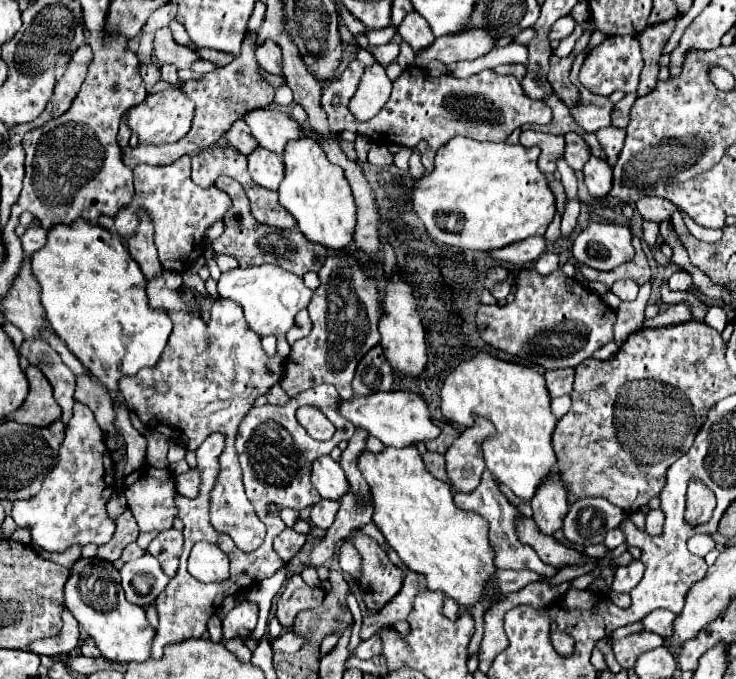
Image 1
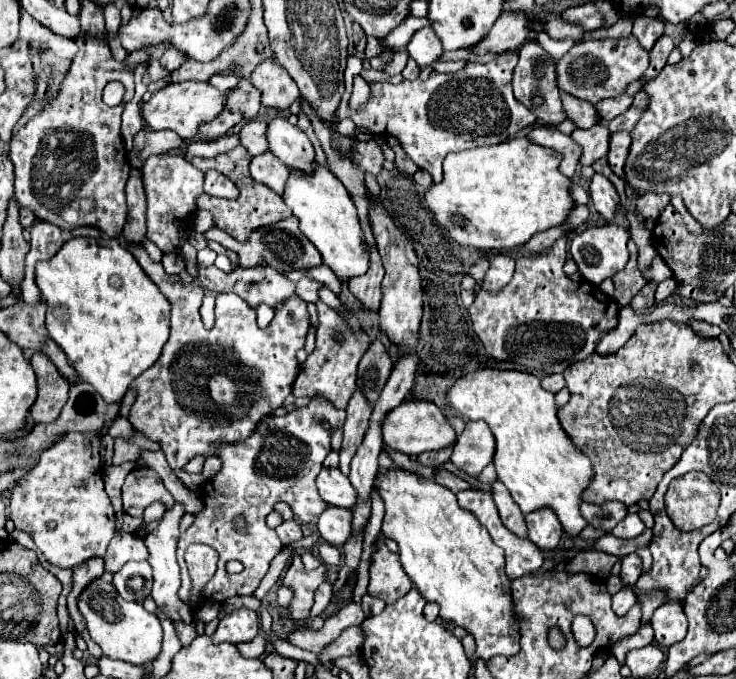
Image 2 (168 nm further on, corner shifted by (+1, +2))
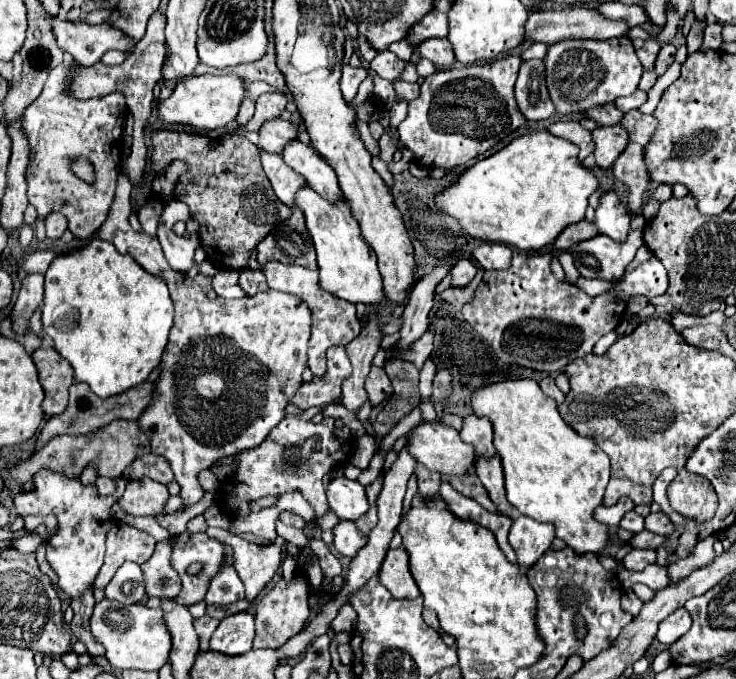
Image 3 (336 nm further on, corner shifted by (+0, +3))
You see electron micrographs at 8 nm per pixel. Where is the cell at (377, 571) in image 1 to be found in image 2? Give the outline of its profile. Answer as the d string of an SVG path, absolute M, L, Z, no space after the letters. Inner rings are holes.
M383 541L377 543L377 549L371 557L369 575L369 595L383 599L385 603L395 603L411 589L411 579L407 573L403 573L399 557L391 553Z

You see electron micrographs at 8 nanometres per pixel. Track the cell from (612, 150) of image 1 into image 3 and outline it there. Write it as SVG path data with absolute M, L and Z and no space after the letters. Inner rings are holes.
M630 142L622 156L618 156L614 162L612 172L630 188L628 206L632 212L638 212L642 208L642 194L650 184L650 172L644 162L644 148L636 142Z

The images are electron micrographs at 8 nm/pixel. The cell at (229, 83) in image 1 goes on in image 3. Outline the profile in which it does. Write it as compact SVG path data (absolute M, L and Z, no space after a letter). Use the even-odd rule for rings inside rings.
M246 98L246 100L242 102L242 106L240 106L238 116L236 116L238 126L246 126L246 124L248 124L248 120L250 120L252 116L254 116L254 102L252 102L250 98Z

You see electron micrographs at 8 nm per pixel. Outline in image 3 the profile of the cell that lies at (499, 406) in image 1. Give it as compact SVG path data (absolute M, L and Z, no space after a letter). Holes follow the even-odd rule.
M504 380L484 386L472 394L472 408L476 416L486 416L494 426L494 446L502 458L508 502L520 510L520 514L532 520L554 524L556 536L564 540L566 546L576 554L600 554L608 544L608 526L594 520L592 514L596 506L602 504L602 496L610 478L608 454L596 446L594 440L576 434L558 414L558 404L544 396L534 380Z

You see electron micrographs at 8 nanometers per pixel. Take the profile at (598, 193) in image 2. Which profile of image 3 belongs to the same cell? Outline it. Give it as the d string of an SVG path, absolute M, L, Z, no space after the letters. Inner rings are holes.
M614 192L602 196L600 206L596 208L596 226L600 234L610 236L616 242L624 242L630 232L630 210L626 210Z

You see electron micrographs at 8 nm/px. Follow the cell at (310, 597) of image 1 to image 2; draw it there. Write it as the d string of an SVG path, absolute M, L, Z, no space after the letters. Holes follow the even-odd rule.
M293 555L291 567L281 579L281 587L289 587L293 591L293 599L289 601L287 613L293 619L307 619L314 604L314 593L318 586L326 580L325 565L315 571L305 571L300 555Z

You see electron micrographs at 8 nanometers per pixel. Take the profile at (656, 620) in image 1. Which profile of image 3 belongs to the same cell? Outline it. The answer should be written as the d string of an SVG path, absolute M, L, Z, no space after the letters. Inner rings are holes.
M678 608L674 614L670 614L666 620L660 622L658 626L658 634L656 634L656 640L670 646L674 644L680 636L684 636L692 626L692 618L688 614L686 608Z

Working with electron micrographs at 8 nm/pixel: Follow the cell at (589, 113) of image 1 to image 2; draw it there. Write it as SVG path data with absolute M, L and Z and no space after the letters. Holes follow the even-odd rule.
M623 95L623 97L613 97L613 99L607 99L607 101L599 101L599 105L595 105L597 113L599 113L599 119L603 123L615 119L617 115L625 113L627 107L631 105L631 97Z

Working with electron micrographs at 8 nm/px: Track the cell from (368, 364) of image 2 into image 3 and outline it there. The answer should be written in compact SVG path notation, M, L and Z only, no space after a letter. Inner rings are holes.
M372 366L368 378L366 378L366 392L368 392L368 400L372 402L372 406L382 404L386 398L392 396L392 384L390 378L386 376L386 372L378 366Z

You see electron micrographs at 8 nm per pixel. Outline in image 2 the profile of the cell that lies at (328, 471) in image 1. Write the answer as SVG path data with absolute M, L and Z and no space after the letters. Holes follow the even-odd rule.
M323 467L317 477L317 489L319 489L321 499L329 505L347 507L347 509L355 505L357 493L353 485L349 483L349 479L339 469Z

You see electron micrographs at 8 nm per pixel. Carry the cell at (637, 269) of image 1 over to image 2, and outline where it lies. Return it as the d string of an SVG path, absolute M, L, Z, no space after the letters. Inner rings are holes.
M631 249L629 255L631 257L629 257L629 263L625 265L625 269L613 277L613 283L615 283L615 289L619 291L621 303L631 303L631 299L641 291L641 287L647 285L647 279L637 269L637 249Z

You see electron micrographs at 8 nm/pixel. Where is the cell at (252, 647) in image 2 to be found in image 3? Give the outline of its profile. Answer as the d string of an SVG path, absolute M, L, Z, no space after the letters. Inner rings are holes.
M296 568L294 570L294 578L288 582L284 578L280 578L272 590L268 590L256 604L256 638L254 638L254 648L278 648L280 644L284 644L284 640L292 638L294 634L298 634L308 616L310 616L310 608L308 608L308 594L310 594L310 586L308 586L308 574L304 568Z

